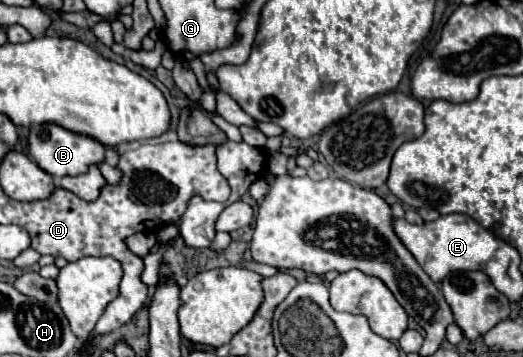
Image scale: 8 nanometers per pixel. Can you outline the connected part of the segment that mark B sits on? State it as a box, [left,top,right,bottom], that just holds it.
[29,124,111,178]

